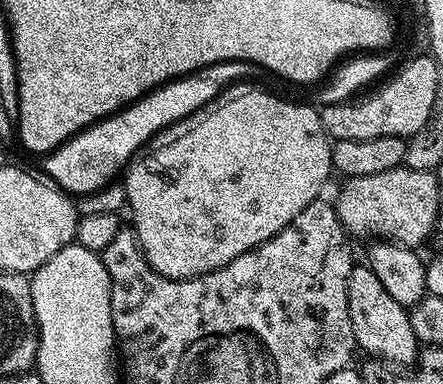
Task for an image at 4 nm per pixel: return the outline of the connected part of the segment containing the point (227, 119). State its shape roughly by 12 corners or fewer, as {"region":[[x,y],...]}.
{"region":[[244,95],[122,182],[150,266],[216,271],[321,198],[314,106]]}

